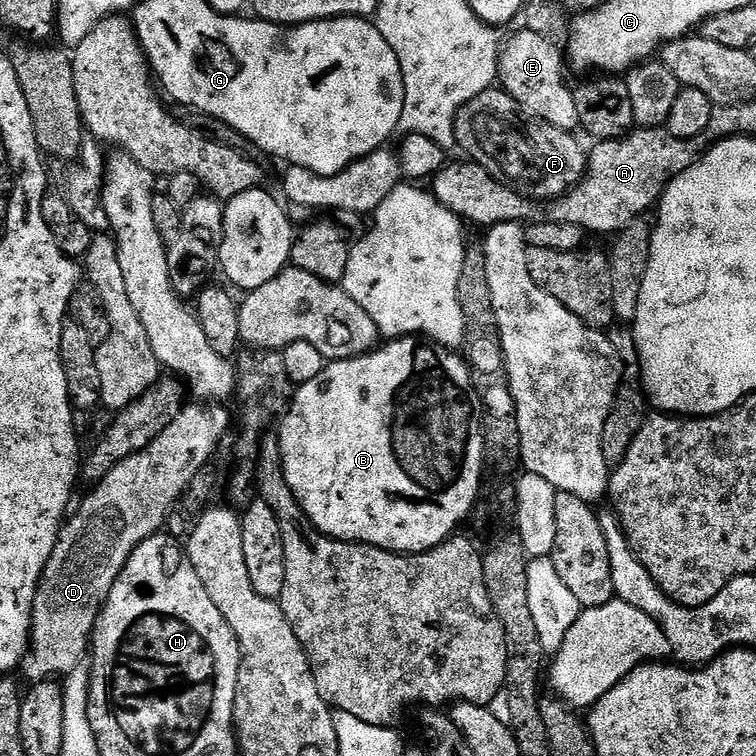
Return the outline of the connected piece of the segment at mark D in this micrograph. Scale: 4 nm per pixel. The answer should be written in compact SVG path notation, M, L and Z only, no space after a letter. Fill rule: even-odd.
M196 402L185 406L178 418L174 418L174 422L170 422L170 426L166 426L166 430L162 430L162 434L158 434L158 438L154 438L146 450L120 460L114 470L95 481L93 488L96 489L81 502L76 516L74 512L67 517L36 591L33 638L22 665L22 672L29 676L30 681L64 678L85 663L90 652L90 641L96 631L96 619L100 617L106 598L110 598L110 590L114 590L114 582L118 582L118 574L122 574L130 554L138 545L146 542L146 538L157 535L167 525L168 517L173 515L175 509L172 507L175 504L177 507L183 501L186 486L194 482L194 474L209 467L208 459L215 452L216 443L224 432L220 416L212 408L215 407L201 406Z

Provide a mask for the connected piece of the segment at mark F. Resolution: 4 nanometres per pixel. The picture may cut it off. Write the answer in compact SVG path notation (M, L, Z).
M496 86L487 88L478 94L478 98L470 98L470 102L466 102L466 106L462 106L456 115L456 143L459 151L464 151L471 163L485 168L498 182L537 202L551 202L558 196L565 196L584 177L588 157L586 148L576 138L573 133L558 126L525 116L515 102Z

